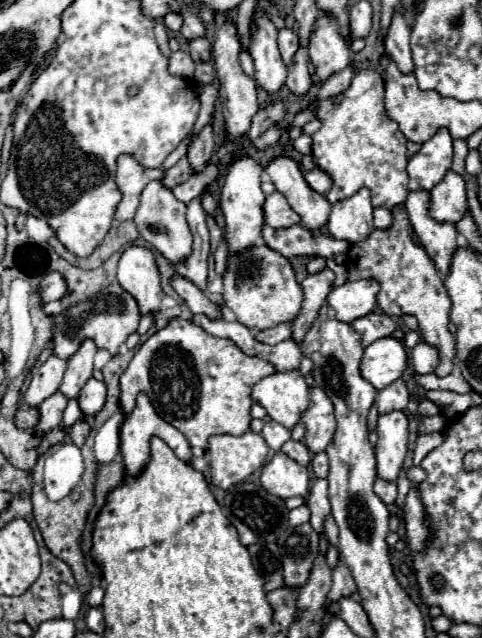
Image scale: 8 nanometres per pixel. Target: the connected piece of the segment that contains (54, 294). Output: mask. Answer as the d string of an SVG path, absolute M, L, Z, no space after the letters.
M50 272L48 276L44 276L44 280L38 286L42 300L50 302L50 300L60 300L66 292L66 284L64 284L64 276L60 276L60 272Z

